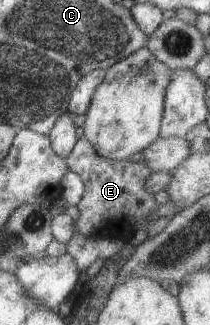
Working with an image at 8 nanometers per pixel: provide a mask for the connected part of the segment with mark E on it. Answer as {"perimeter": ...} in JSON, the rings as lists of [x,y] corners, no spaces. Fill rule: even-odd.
{"perimeter":[[[82,133],[66,161],[70,170],[76,172],[84,182],[84,195],[77,205],[80,214],[76,221],[76,230],[85,238],[115,237],[123,241],[139,228],[146,229],[155,222],[139,224],[159,206],[155,202],[154,194],[144,187],[145,179],[152,173],[145,161],[134,163],[102,157]]]}

